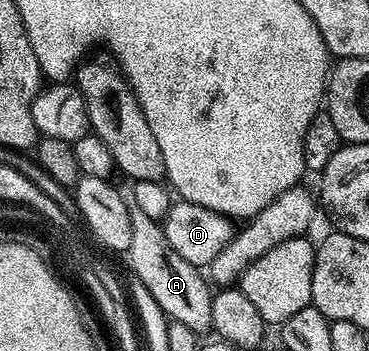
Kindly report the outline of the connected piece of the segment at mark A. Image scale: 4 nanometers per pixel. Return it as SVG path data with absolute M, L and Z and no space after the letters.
M132 187L120 189L123 202L129 205L131 218L131 246L127 253L129 268L136 280L143 282L147 290L151 290L151 298L159 302L170 321L187 326L198 334L208 333L211 329L211 302L213 292L211 284L203 275L202 269L196 268L191 262L179 258L175 250L171 250L171 242L167 242L164 227L158 221L147 218L139 206L135 206L135 194Z

